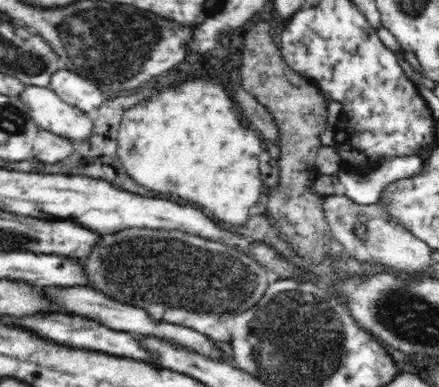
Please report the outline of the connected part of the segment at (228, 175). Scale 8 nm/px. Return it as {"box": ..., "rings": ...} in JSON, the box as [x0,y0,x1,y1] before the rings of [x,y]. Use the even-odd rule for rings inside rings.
{"box":[117,78,265,225],"rings":[[[229,78],[199,79],[191,83],[183,83],[175,89],[161,91],[135,107],[127,109],[123,114],[117,153],[127,169],[127,173],[143,187],[177,195],[191,203],[199,203],[209,209],[211,215],[219,221],[227,221],[233,225],[247,222],[249,207],[259,201],[261,195],[261,175],[259,175],[259,155],[265,149],[264,140],[259,132],[251,127],[247,117],[239,105],[233,101],[228,89]]]}

